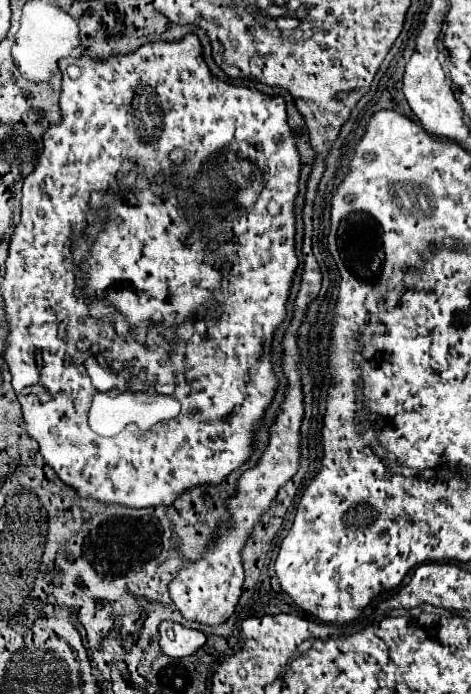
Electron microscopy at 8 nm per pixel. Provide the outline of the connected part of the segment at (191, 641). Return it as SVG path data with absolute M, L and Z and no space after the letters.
M176 622L160 624L160 648L170 658L186 658L196 654L206 644L206 636L198 630L188 630Z

